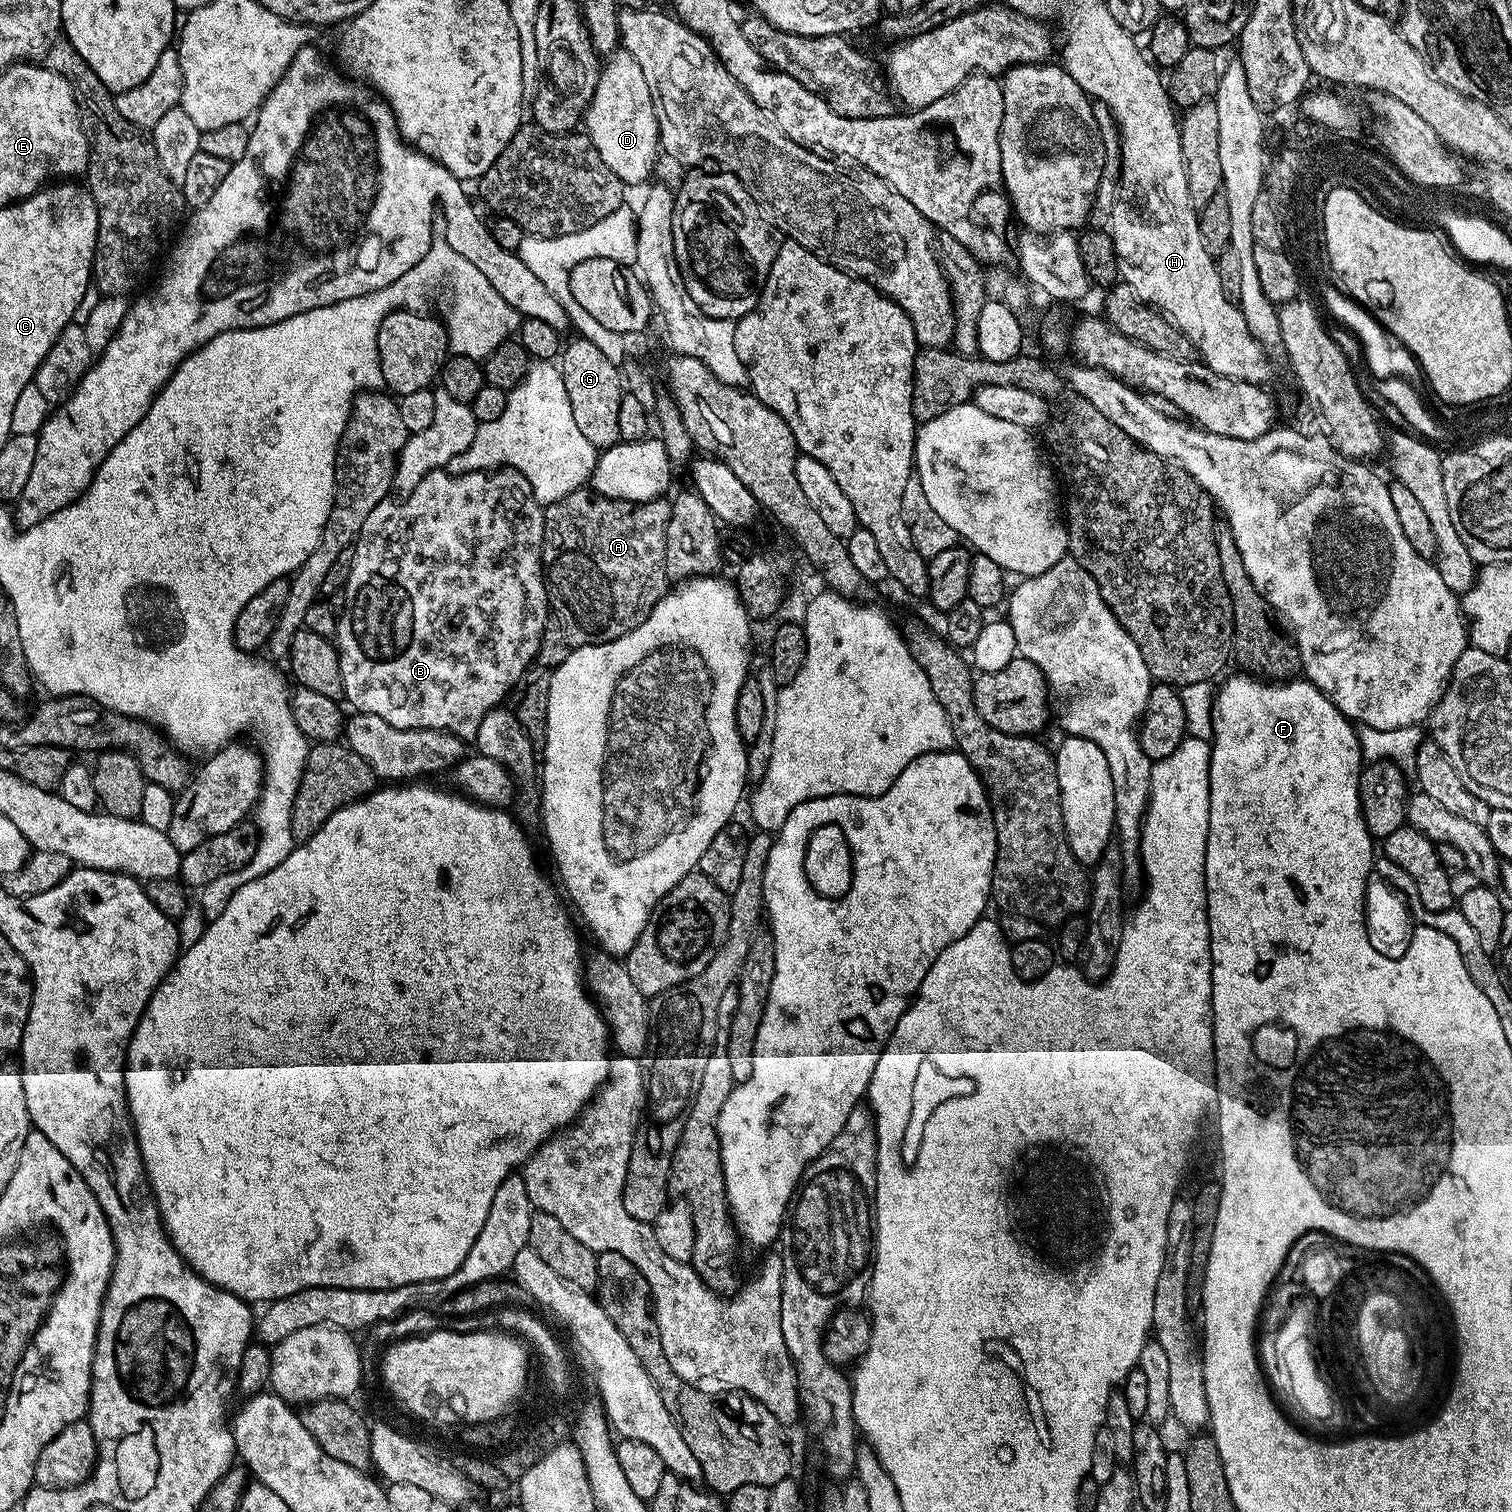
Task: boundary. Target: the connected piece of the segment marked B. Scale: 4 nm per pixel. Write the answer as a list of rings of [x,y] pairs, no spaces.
[[[447,470],[431,472],[414,486],[414,490],[407,493],[395,504],[392,498],[386,498],[374,510],[370,510],[370,518],[362,526],[359,537],[354,545],[352,556],[352,569],[348,572],[348,589],[345,590],[343,599],[346,601],[346,611],[343,613],[340,625],[334,637],[336,651],[340,654],[340,669],[342,670],[342,686],[344,687],[343,699],[349,700],[353,704],[357,713],[365,712],[374,714],[382,718],[382,722],[390,722],[390,726],[398,726],[402,730],[438,730],[439,732],[449,732],[462,741],[475,741],[478,734],[478,726],[482,726],[482,718],[490,714],[490,710],[501,707],[505,703],[508,691],[519,682],[524,676],[524,671],[528,668],[528,663],[536,656],[536,651],[540,648],[540,639],[544,636],[544,623],[550,620],[550,605],[548,603],[548,589],[544,583],[544,564],[540,561],[540,551],[544,545],[544,508],[536,503],[536,497],[532,495],[528,480],[525,476],[515,470],[489,470],[486,472],[466,472],[463,474],[453,474]]]

